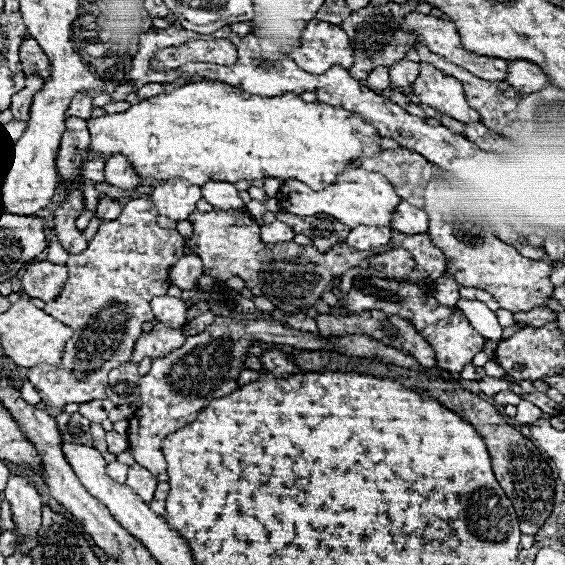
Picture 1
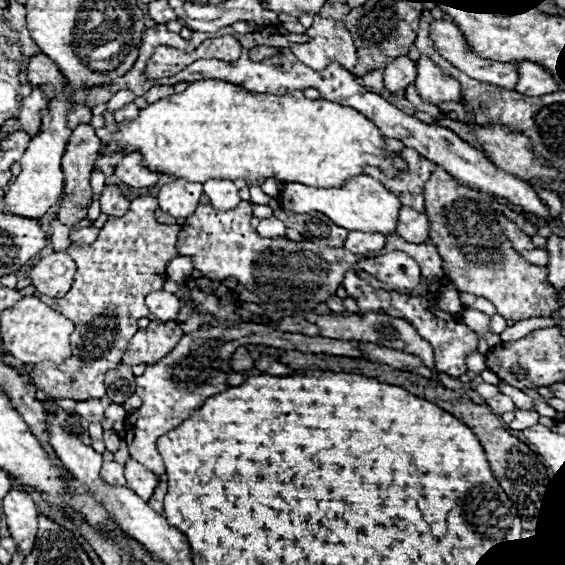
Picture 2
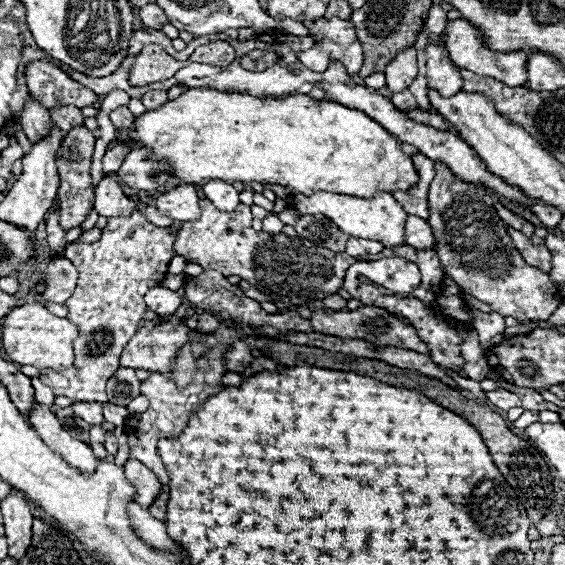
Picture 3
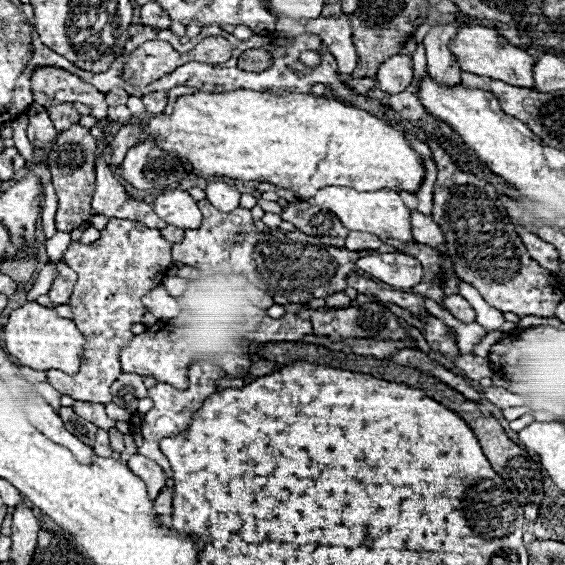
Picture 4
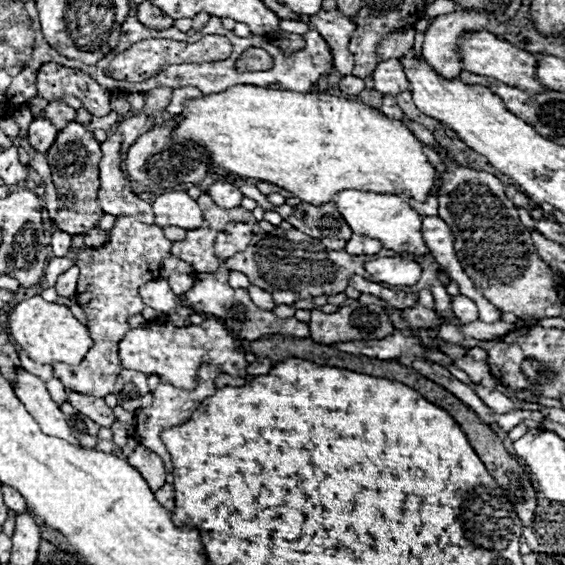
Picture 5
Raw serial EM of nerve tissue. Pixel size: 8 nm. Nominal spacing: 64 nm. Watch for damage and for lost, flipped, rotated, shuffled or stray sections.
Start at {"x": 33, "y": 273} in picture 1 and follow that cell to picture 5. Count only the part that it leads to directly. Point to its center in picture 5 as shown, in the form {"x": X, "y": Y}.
{"x": 66, "y": 286}

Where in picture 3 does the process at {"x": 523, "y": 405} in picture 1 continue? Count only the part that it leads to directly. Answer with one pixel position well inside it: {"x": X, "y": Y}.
{"x": 529, "y": 418}

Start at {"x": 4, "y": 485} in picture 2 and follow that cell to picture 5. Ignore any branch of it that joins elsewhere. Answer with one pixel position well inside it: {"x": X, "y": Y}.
{"x": 15, "y": 502}

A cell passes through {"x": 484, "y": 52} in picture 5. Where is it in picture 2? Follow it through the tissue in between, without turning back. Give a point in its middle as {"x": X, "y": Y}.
{"x": 448, "y": 39}

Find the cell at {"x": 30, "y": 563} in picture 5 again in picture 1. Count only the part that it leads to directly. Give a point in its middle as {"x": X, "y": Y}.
{"x": 25, "y": 500}

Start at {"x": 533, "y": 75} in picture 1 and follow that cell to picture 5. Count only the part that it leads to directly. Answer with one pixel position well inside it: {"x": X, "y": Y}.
{"x": 556, "y": 73}

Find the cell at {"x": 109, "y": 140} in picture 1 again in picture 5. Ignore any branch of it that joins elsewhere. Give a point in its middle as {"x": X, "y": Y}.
{"x": 313, "y": 145}

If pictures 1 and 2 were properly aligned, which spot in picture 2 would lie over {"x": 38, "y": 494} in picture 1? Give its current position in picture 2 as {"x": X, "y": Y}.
{"x": 35, "y": 497}

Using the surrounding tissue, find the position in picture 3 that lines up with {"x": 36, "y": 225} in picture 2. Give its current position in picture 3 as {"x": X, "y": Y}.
{"x": 35, "y": 230}

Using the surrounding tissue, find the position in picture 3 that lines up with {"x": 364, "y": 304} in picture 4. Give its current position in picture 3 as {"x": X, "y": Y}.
{"x": 363, "y": 307}

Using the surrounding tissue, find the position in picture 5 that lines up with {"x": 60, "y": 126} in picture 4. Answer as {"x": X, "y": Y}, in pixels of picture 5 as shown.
{"x": 60, "y": 122}

